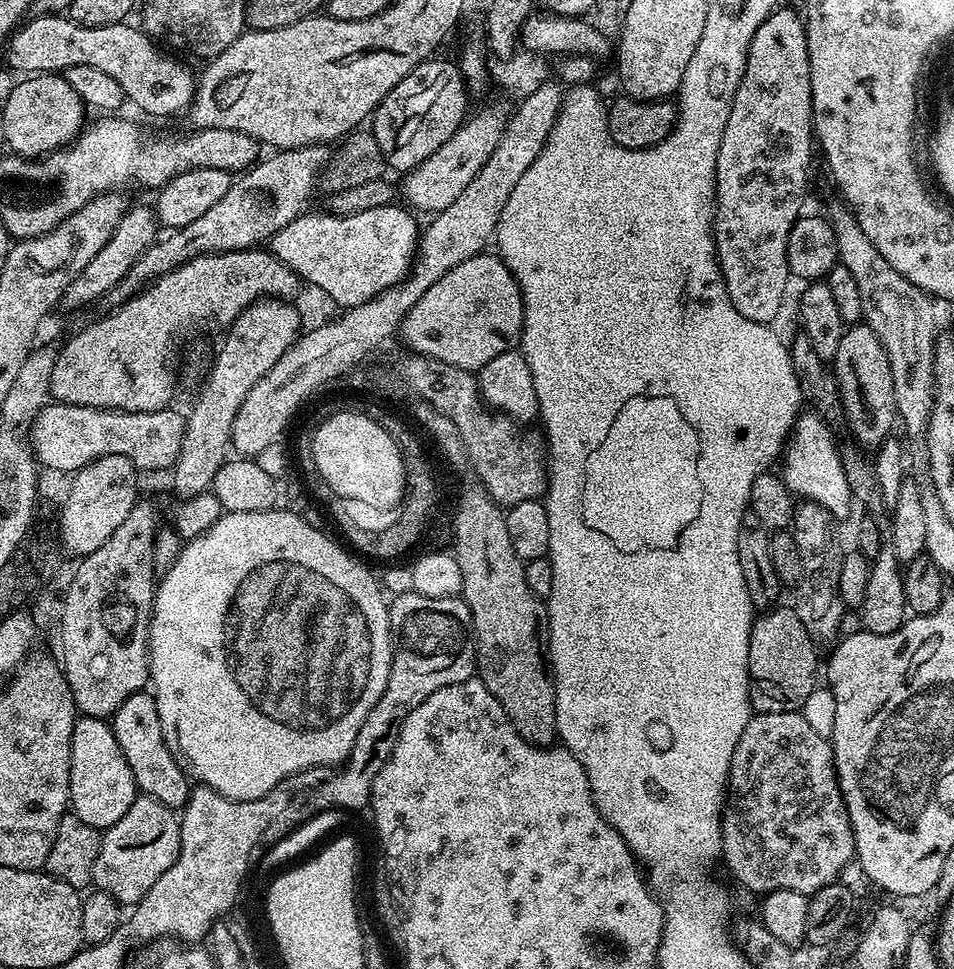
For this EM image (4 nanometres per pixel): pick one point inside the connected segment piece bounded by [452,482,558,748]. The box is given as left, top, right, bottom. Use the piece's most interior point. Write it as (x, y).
(509, 628)

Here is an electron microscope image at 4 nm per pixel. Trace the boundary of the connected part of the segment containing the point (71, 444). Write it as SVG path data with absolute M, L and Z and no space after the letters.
M49 402L32 420L30 425L30 445L37 461L39 461L45 469L46 467L53 468L56 472L68 472L67 474L75 474L79 472L81 468L85 468L90 462L94 462L103 456L121 456L122 458L126 458L141 473L160 472L163 468L165 468L165 470L171 469L173 465L175 465L178 454L182 450L182 436L184 434L184 421L186 416L183 411L181 413L175 412L174 409L175 407L169 406L162 410L158 410L157 412L120 412L116 408L87 408L86 406L78 406L77 404Z

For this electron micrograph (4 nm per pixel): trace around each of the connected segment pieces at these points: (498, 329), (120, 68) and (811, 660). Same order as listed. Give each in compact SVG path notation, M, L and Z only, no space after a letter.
M481 254L466 258L454 270L442 274L406 314L399 335L418 356L429 356L479 373L490 358L513 351L520 343L524 325L524 303L514 274L499 255Z
M36 14L21 23L7 41L8 64L20 74L60 74L70 66L94 66L102 74L110 74L118 86L122 86L125 97L132 100L148 116L172 116L189 107L192 95L196 93L197 77L175 55L169 54L147 32L139 27L131 28L131 23L121 22L110 26L86 26L64 14Z
M773 606L761 611L753 619L750 630L750 654L748 655L748 701L752 704L753 713L800 712L803 704L812 696L816 688L816 648L817 641L802 626L795 607L780 608Z

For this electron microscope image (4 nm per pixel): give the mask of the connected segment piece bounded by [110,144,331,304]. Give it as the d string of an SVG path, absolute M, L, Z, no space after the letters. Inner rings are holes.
M311 144L310 147L281 149L272 157L257 161L242 172L225 197L217 205L210 206L197 221L171 231L168 237L161 237L144 251L127 276L111 292L112 302L123 303L152 280L185 264L192 257L206 253L240 252L269 241L278 230L288 226L305 211L305 204L317 187L320 169L330 156L327 145Z

